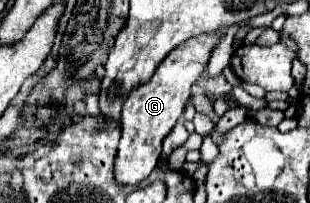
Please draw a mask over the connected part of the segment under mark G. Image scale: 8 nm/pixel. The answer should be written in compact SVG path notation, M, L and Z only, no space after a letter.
M198 35L186 41L186 45L178 45L178 49L174 49L174 53L170 53L170 57L158 65L158 73L154 73L152 81L142 85L138 93L130 93L122 109L122 137L114 163L114 179L118 185L138 185L154 171L162 151L162 141L172 131L178 117L182 117L184 105L192 95L190 85L194 85L202 75L204 65L208 63L218 41L220 35Z

